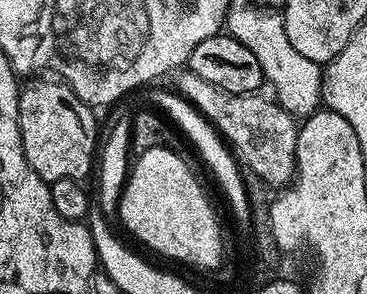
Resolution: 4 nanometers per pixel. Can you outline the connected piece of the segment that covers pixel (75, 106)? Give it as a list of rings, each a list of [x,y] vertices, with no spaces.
[[[32,79],[20,90],[18,119],[20,120],[20,138],[26,159],[42,180],[49,183],[58,179],[74,179],[83,182],[84,176],[94,169],[98,157],[98,139],[96,143],[96,117],[93,106],[87,105],[78,95],[74,95],[72,86],[56,79]]]

